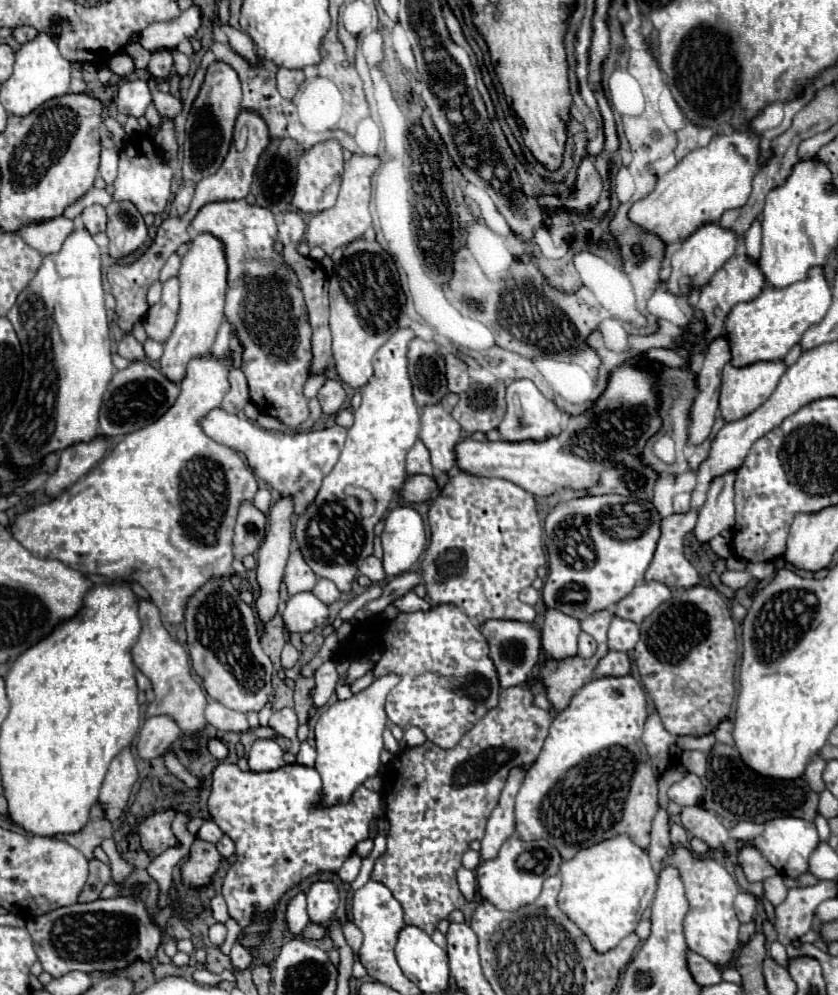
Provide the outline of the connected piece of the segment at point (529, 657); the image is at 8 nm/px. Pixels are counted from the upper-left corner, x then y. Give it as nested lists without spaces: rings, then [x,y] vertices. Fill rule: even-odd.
[[[487,620],[479,626],[483,632],[487,644],[489,644],[489,656],[497,668],[497,676],[501,682],[501,688],[511,688],[525,684],[529,678],[531,670],[539,662],[539,642],[541,642],[541,632],[535,624],[531,622],[517,622],[517,620]]]

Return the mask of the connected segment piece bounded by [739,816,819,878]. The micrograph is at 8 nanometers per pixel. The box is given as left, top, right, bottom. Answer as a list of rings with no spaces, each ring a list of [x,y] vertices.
[[[787,816],[787,818],[775,818],[775,820],[767,822],[761,836],[739,842],[739,846],[747,844],[747,842],[755,844],[763,852],[763,856],[773,864],[773,868],[777,868],[779,874],[789,876],[789,878],[799,878],[801,874],[805,874],[809,870],[809,856],[817,848],[819,838],[817,838],[817,830],[815,830],[813,822]]]

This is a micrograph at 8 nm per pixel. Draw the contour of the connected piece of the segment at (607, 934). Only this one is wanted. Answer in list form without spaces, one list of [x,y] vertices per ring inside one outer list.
[[[627,834],[603,840],[577,852],[561,864],[563,888],[559,892],[559,908],[589,936],[597,952],[615,948],[625,936],[635,932],[643,912],[651,904],[657,890],[657,874],[643,848],[633,844]]]

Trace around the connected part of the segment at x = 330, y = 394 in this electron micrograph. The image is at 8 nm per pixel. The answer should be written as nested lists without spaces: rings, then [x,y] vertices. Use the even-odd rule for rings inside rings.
[[[327,380],[319,394],[317,394],[317,400],[321,402],[321,408],[323,408],[323,414],[331,416],[331,414],[337,414],[341,408],[343,408],[343,402],[345,402],[345,390],[343,390],[343,384],[339,380]]]

